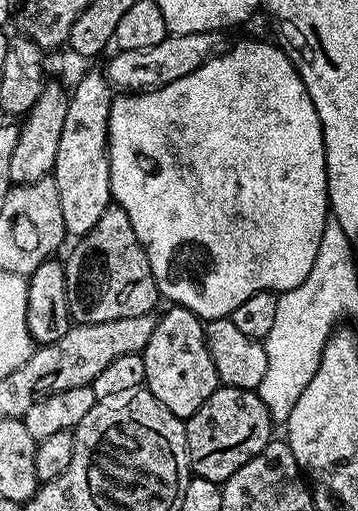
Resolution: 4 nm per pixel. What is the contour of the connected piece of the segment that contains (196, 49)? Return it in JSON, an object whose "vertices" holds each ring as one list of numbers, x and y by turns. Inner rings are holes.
{"vertices":[[211,31,206,33,182,33,168,35,151,49,117,50,116,56,108,63,106,74,109,83,116,89,127,89,139,93,145,89,164,87,170,81,178,81,178,77,186,77,186,73,194,73,207,59,211,59,216,47,217,36]]}

